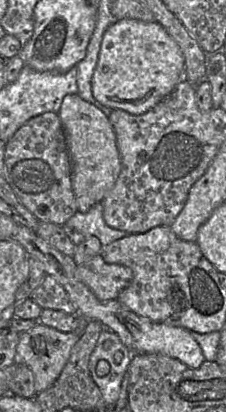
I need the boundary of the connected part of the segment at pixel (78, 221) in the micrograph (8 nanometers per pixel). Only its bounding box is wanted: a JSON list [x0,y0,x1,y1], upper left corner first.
[65,203,128,247]

